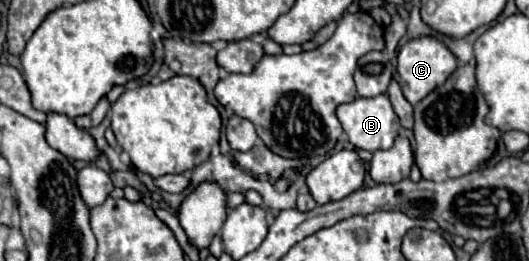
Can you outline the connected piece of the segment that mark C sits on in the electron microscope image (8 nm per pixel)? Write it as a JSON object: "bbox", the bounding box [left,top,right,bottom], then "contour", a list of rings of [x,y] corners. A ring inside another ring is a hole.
{"bbox":[398,38,458,104],"contour":[[[416,38],[406,42],[400,50],[398,50],[398,84],[404,92],[404,98],[410,104],[420,102],[428,92],[432,92],[434,88],[438,88],[440,84],[444,84],[444,80],[448,80],[448,76],[458,68],[458,60],[456,56],[436,38]]]}

